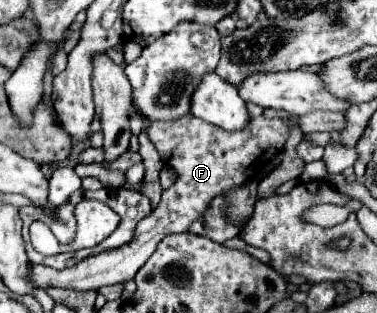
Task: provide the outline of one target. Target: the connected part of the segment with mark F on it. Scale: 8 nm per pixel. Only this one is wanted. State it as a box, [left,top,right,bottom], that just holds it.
[30,115,298,291]

